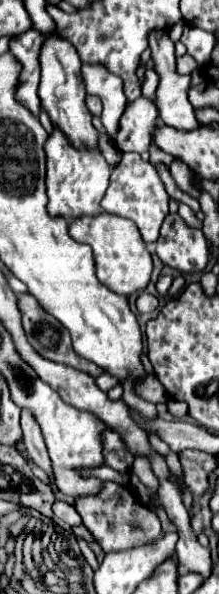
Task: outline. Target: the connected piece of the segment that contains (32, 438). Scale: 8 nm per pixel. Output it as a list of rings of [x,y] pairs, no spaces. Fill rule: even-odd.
[[[23,411],[23,413],[21,413],[21,429],[23,429],[23,435],[25,435],[23,443],[25,443],[25,447],[27,447],[29,457],[37,463],[37,467],[45,469],[45,473],[49,475],[49,485],[51,485],[51,489],[57,493],[59,489],[57,489],[57,485],[55,485],[55,481],[53,481],[53,467],[51,467],[51,459],[49,459],[49,453],[47,453],[47,447],[45,447],[45,443],[43,443],[41,429],[39,429],[39,425],[35,423],[35,419],[31,417],[29,411]]]

